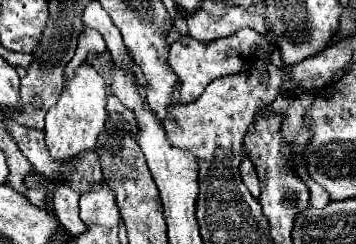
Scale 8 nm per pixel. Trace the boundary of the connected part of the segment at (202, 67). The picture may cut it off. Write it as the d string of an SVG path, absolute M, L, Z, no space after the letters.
M241 28L239 32L235 32L235 36L227 36L225 40L215 40L215 44L199 44L199 40L193 40L191 36L183 36L177 42L173 42L171 50L169 50L169 64L181 80L183 104L195 102L203 94L205 86L211 80L215 80L219 76L243 72L253 62L253 50L255 48L261 48L265 52L273 50L271 42L251 28Z

